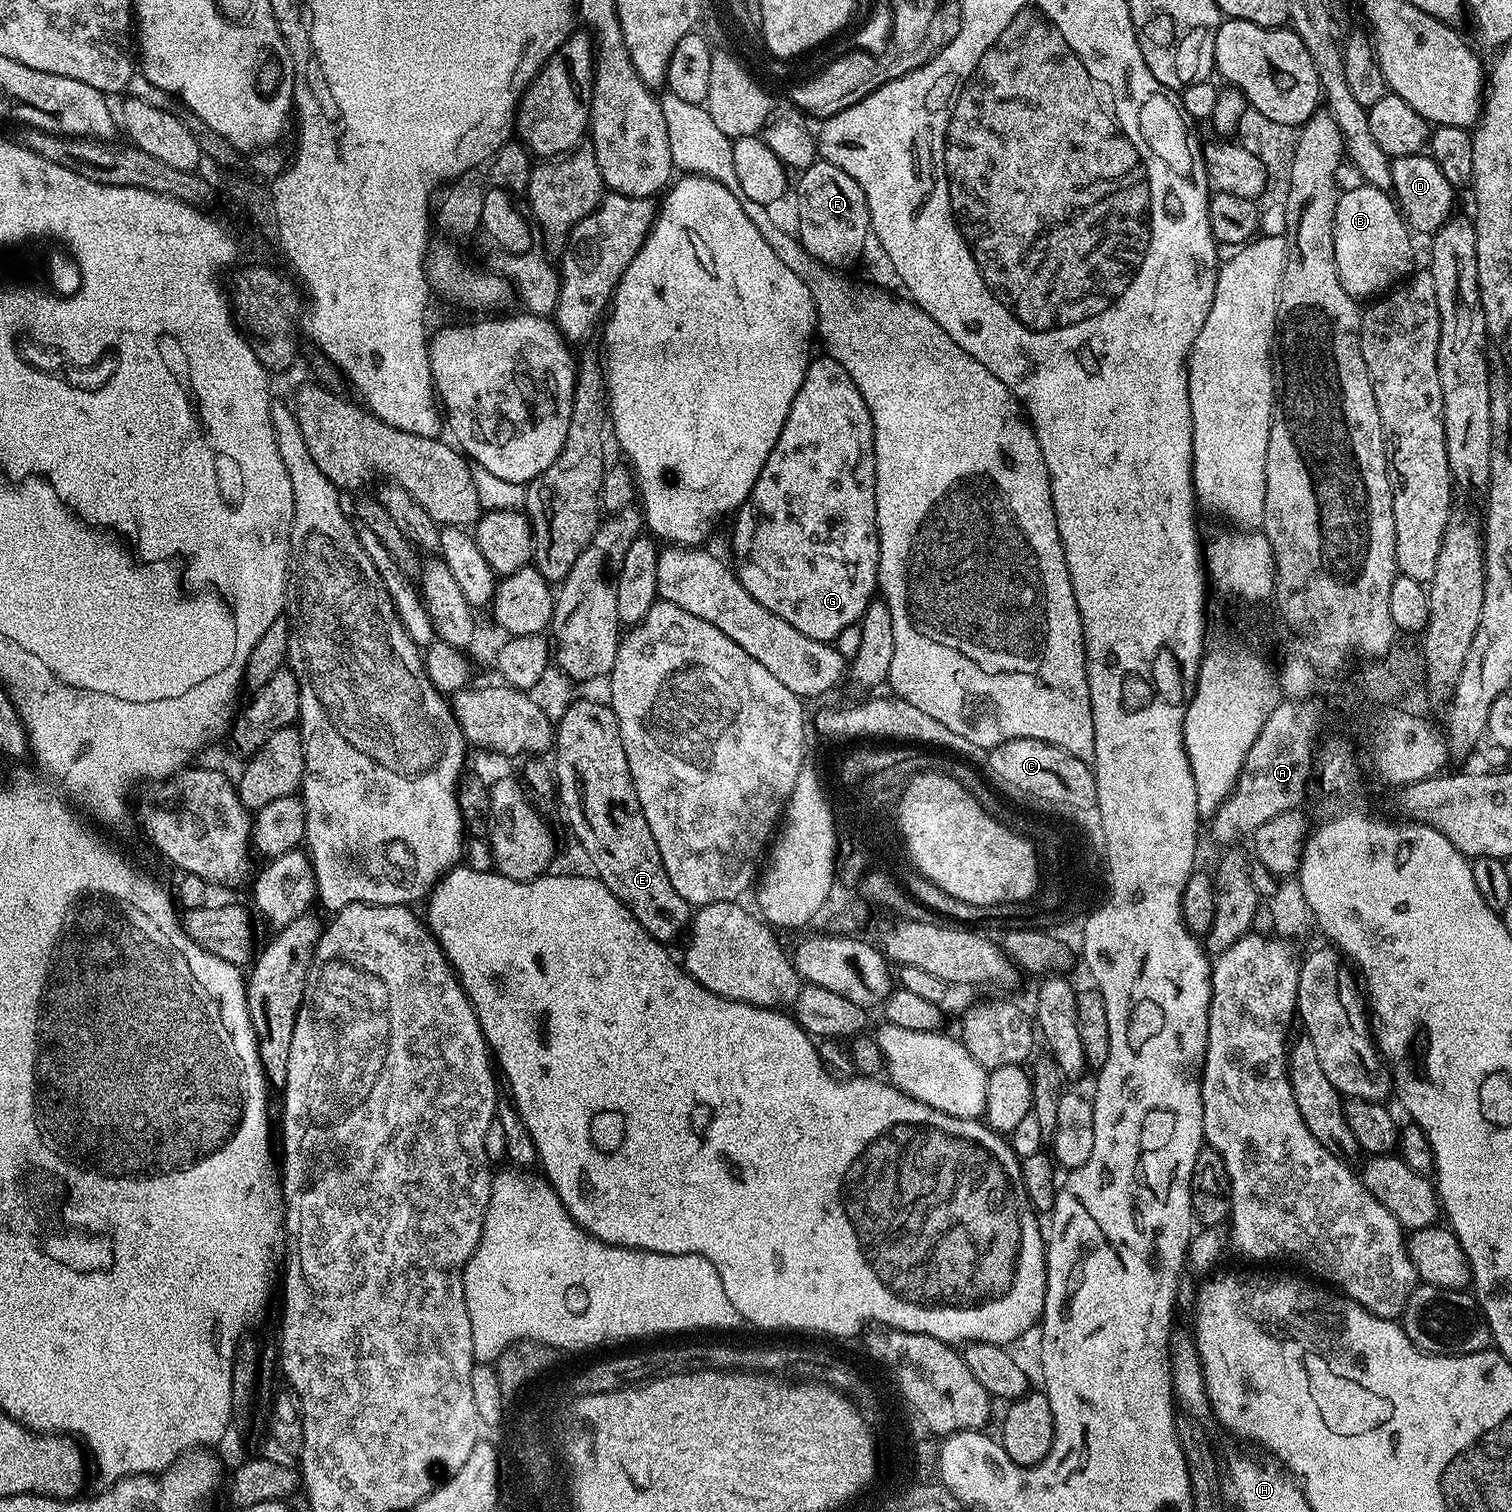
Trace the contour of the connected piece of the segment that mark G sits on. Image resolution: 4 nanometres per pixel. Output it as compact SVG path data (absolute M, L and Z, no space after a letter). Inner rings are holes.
M820 354L809 359L808 369L804 375L802 386L790 406L790 414L782 426L782 434L778 434L778 442L774 442L774 450L770 450L770 458L766 458L766 466L762 466L762 474L758 474L758 482L749 494L747 501L740 505L735 513L736 529L732 532L732 556L736 577L750 590L766 610L777 612L794 630L802 630L815 640L835 641L836 636L851 624L863 617L864 611L872 603L878 592L880 575L880 539L876 525L876 455L874 454L874 426L870 418L870 410L866 402L862 402L862 394L858 394L858 386L842 370L842 366L833 356Z

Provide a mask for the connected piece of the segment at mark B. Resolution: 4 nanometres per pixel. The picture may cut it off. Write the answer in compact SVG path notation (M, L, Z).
M1365 184L1344 190L1335 208L1335 262L1343 289L1355 300L1368 300L1409 275L1414 258L1409 233L1409 225L1389 193Z

